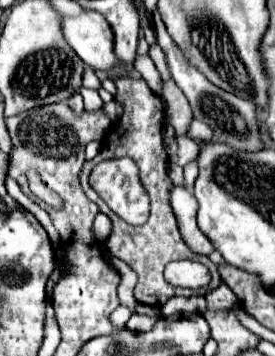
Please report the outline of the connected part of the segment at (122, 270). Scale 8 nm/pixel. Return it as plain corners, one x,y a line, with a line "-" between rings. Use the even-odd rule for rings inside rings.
110,257
109,261
114,265
116,270
120,273
121,280
118,286
118,298
122,305
128,305
130,309
134,309
138,303
134,299
134,287
137,283
136,273
122,260
116,257

